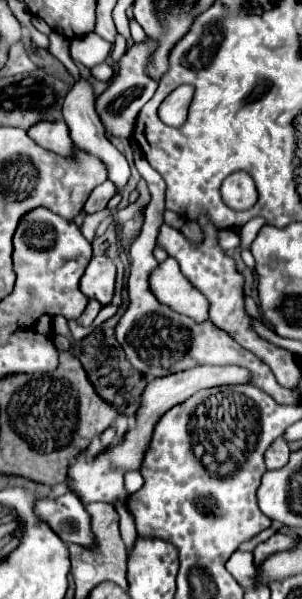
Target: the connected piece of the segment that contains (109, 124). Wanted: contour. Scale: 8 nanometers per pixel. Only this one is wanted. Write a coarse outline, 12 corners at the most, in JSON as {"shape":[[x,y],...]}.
{"shape":[[149,39],[119,61],[119,75],[97,99],[115,137],[131,137],[141,107],[157,91],[145,75]]}

